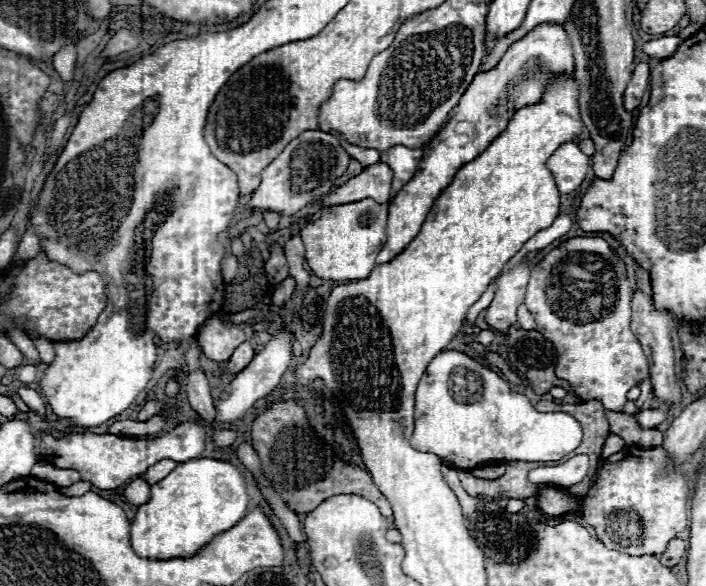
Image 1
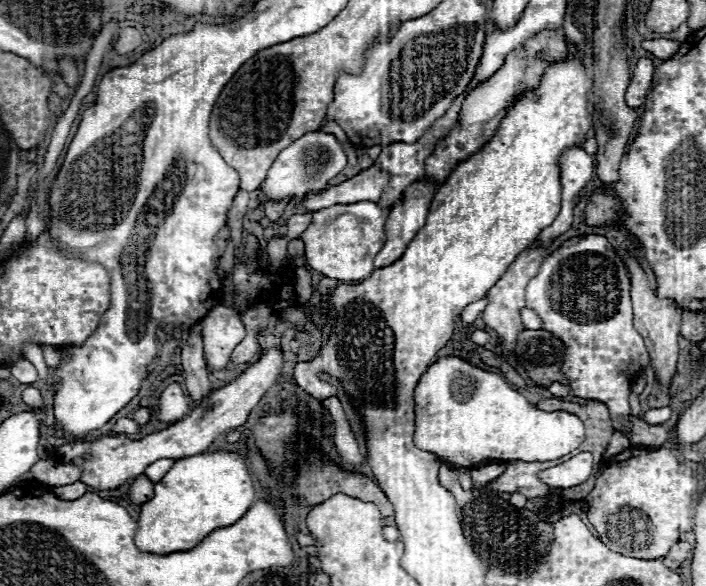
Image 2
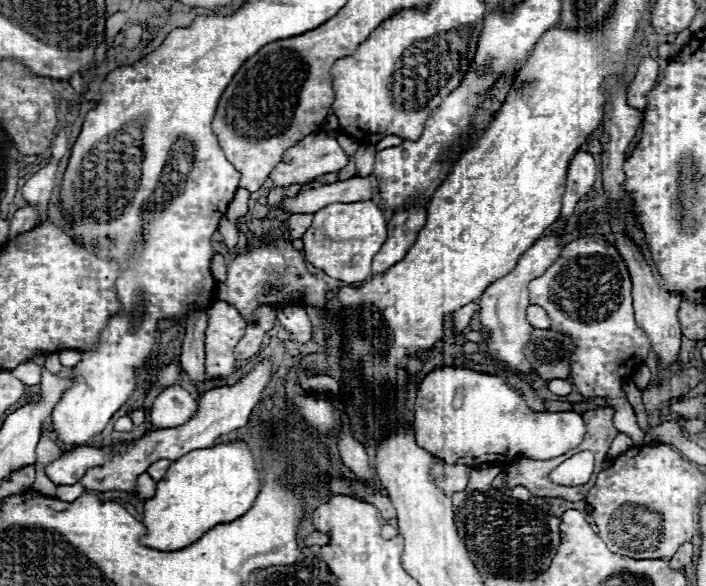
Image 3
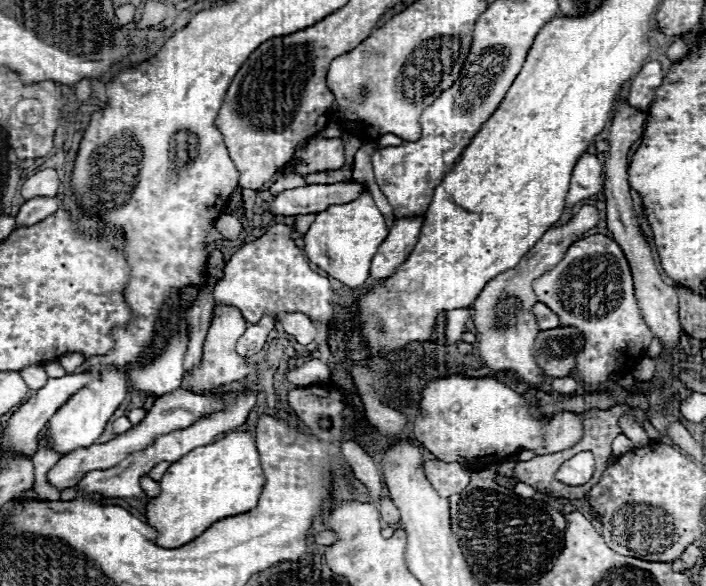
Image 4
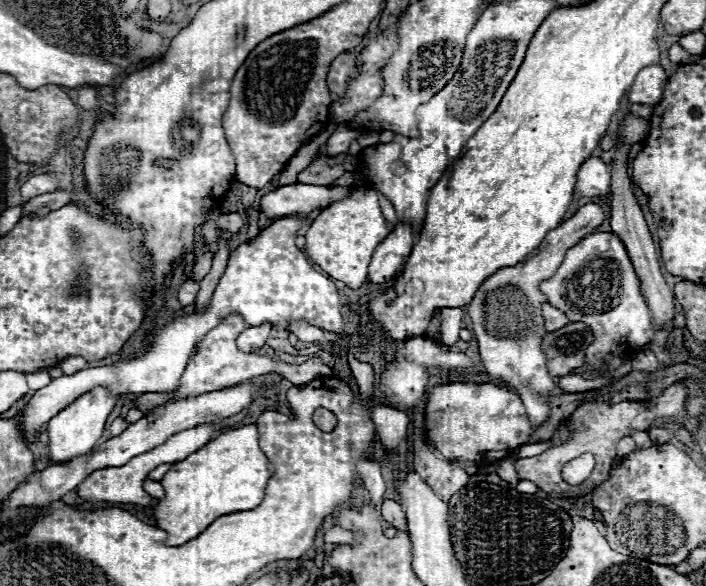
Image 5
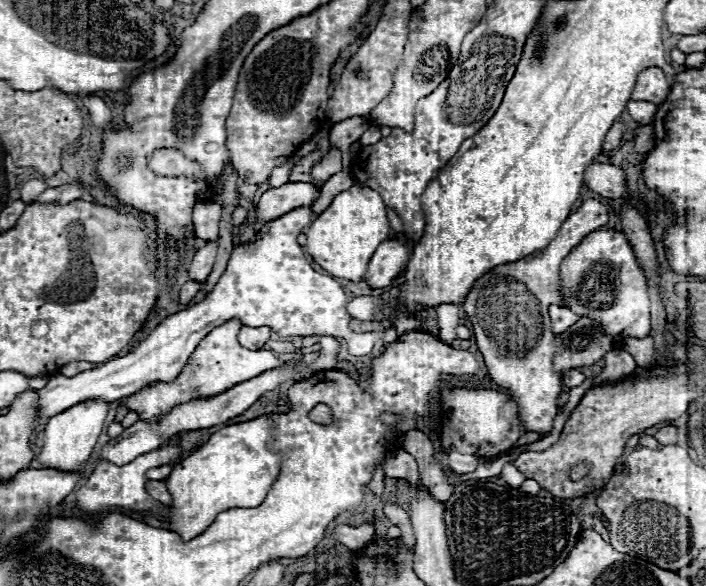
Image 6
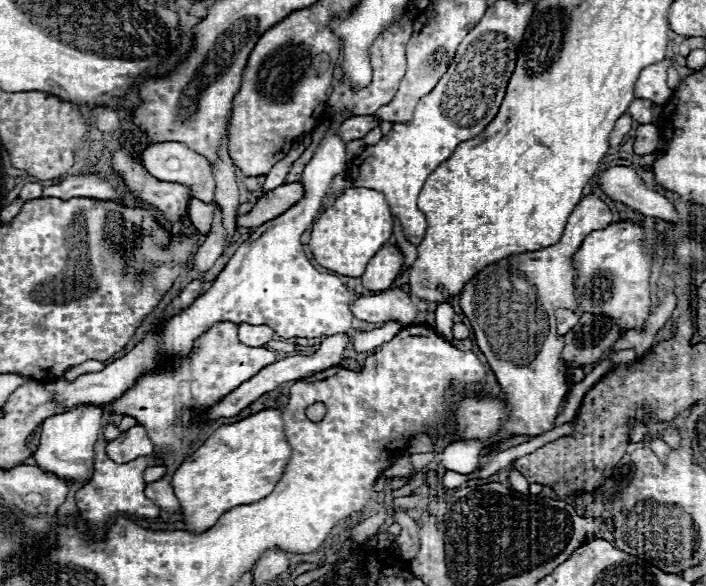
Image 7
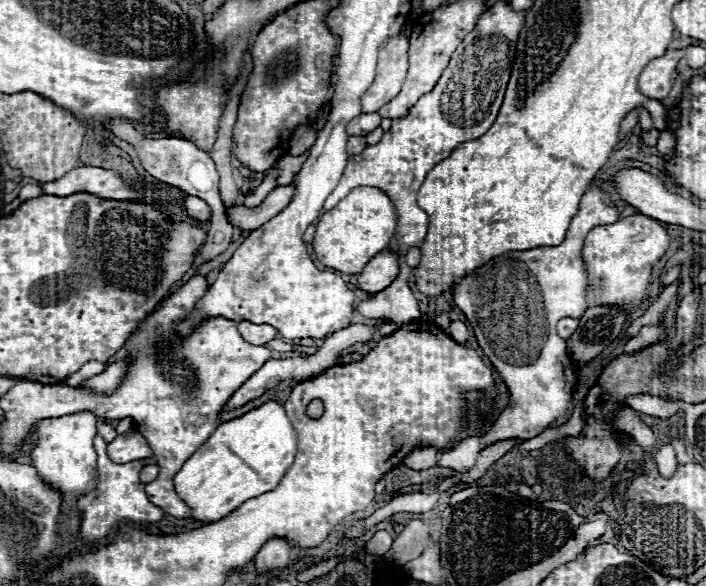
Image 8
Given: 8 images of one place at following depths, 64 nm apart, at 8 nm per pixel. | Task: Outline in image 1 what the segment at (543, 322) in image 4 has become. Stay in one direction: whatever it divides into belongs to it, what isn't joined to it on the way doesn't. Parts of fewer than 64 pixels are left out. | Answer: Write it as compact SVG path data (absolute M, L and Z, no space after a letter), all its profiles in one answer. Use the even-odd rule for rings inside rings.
M524 304L518 308L518 324L520 324L520 328L522 328L522 330L534 330L534 328L536 328L534 316L526 310L526 306L524 306Z

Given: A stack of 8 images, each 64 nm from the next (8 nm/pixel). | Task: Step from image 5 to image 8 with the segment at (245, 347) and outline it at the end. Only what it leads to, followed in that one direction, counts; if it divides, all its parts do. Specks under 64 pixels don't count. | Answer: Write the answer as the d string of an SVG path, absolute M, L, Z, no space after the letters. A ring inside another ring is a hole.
M248 320L238 322L238 330L244 336L244 340L252 342L252 344L266 344L274 338L278 338L278 330L270 324L254 324Z

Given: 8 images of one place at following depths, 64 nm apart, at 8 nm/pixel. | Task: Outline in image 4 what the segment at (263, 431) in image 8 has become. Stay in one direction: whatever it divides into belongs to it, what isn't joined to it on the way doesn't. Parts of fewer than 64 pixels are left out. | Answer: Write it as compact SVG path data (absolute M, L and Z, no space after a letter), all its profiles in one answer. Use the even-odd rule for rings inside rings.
M230 432L218 442L196 448L196 452L190 452L168 468L160 480L160 496L146 504L148 524L160 532L154 542L162 548L184 546L216 520L256 508L264 482L266 476L252 432Z

